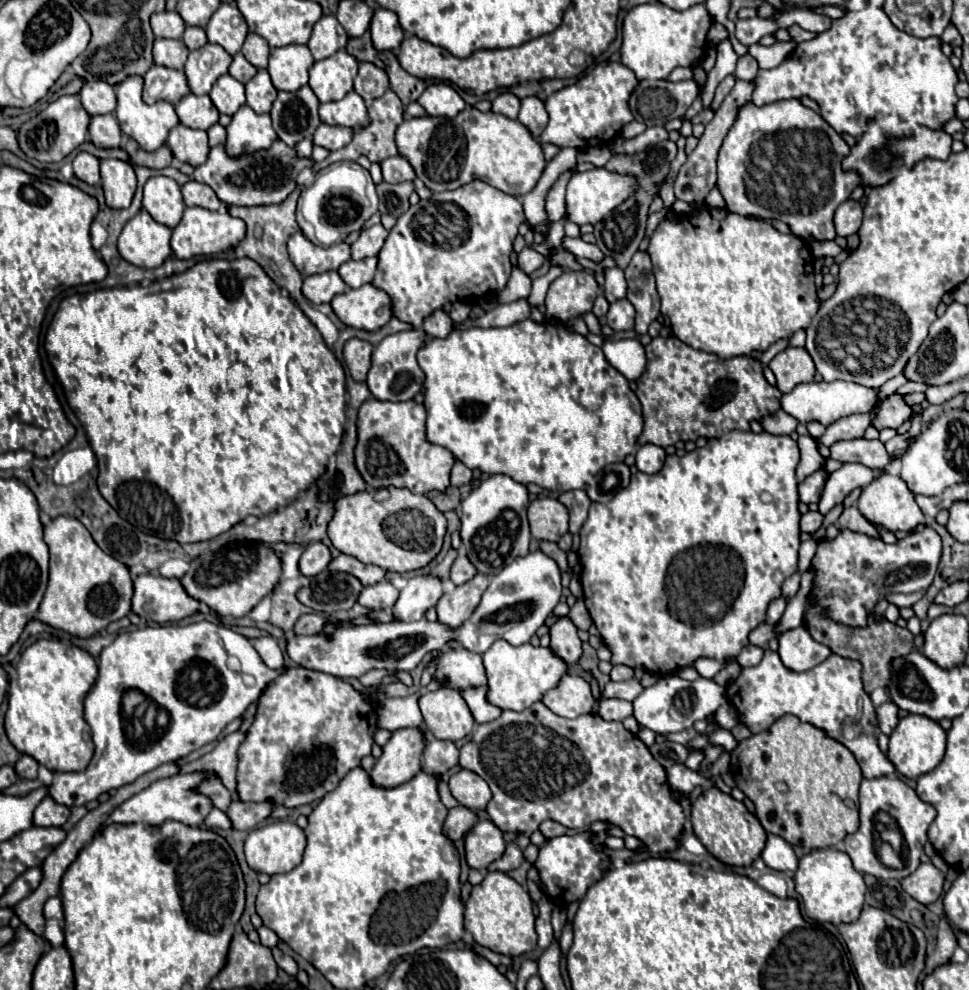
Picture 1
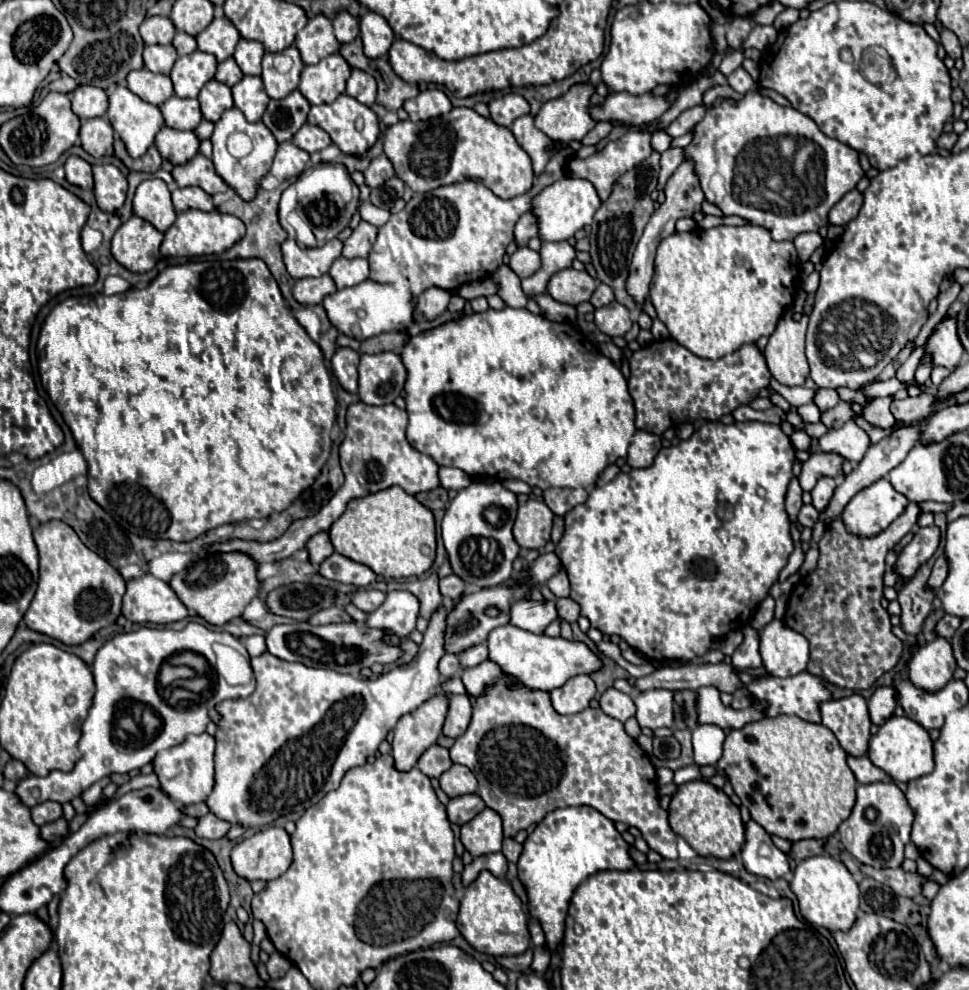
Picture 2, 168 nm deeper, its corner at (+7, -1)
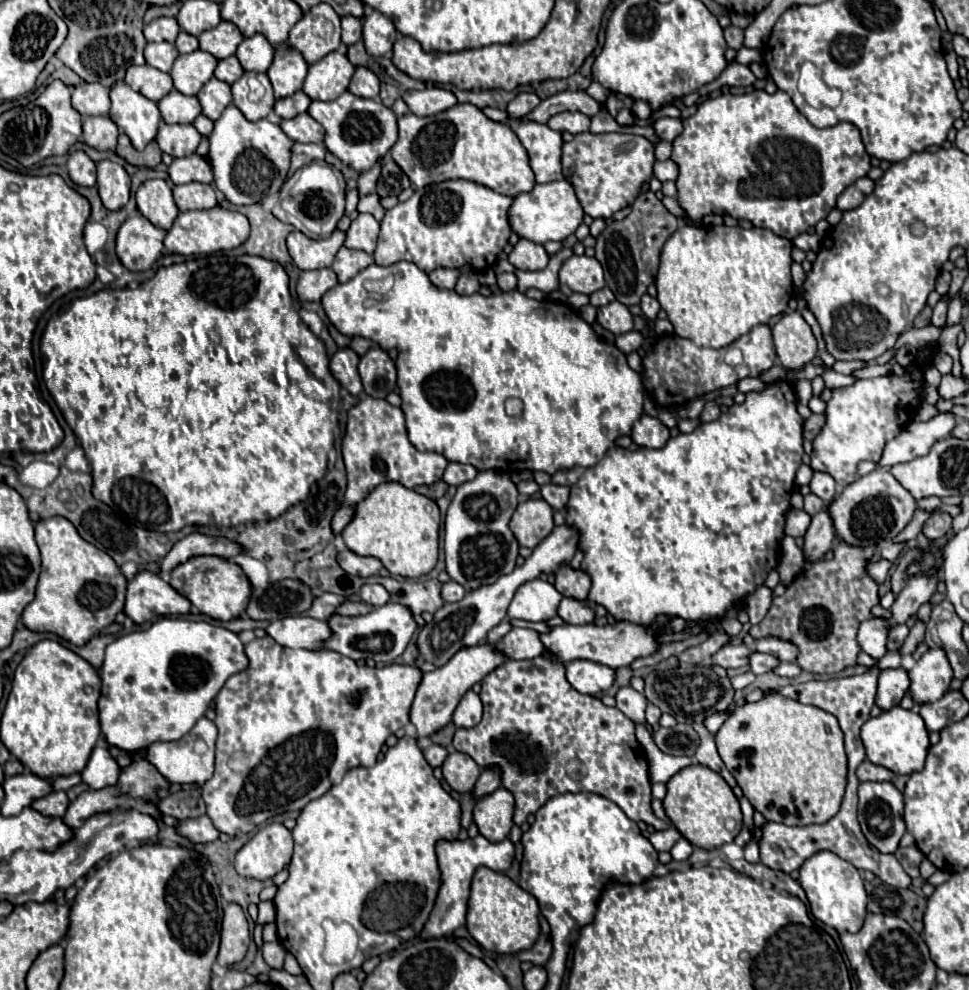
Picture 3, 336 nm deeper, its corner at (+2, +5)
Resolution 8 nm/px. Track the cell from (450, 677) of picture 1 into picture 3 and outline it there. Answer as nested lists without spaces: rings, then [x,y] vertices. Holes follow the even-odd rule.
[[[504,621],[504,623],[496,625],[496,627],[494,627],[494,629],[488,633],[488,637],[486,637],[486,643],[488,643],[488,645],[494,645],[494,643],[496,643],[498,639],[502,639],[502,637],[504,637],[504,635],[506,635],[510,629],[512,629],[512,625],[510,625],[508,621]]]

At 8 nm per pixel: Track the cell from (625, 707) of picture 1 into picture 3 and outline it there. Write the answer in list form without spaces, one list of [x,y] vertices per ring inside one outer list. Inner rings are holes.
[[[620,687],[616,693],[616,707],[634,723],[644,723],[644,709],[646,709],[646,697],[632,687]]]

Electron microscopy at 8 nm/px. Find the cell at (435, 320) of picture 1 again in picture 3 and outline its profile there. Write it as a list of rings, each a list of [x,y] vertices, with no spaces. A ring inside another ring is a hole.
[[[438,269],[438,271],[432,271],[428,277],[430,277],[432,285],[434,285],[434,287],[438,287],[438,289],[454,289],[458,275],[460,275],[460,271],[446,271],[446,269]]]

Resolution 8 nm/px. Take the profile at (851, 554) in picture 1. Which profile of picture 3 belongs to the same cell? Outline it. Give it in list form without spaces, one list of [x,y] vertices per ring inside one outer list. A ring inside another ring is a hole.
[[[934,511],[934,513],[930,515],[930,519],[924,523],[922,533],[924,533],[930,541],[934,541],[934,539],[938,539],[940,535],[946,535],[946,533],[950,531],[950,527],[952,527],[952,517],[950,517],[948,513],[938,513],[938,511]]]

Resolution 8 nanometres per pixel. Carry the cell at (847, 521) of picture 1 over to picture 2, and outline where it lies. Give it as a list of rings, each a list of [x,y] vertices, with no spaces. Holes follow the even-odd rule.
[[[909,503],[905,513],[889,525],[883,533],[875,537],[857,537],[849,533],[841,519],[835,519],[827,529],[825,535],[819,539],[819,565],[811,575],[805,575],[799,579],[799,583],[793,587],[787,603],[787,611],[783,617],[783,623],[801,633],[809,641],[809,665],[807,671],[815,677],[821,677],[827,683],[847,687],[853,691],[869,689],[877,677],[881,677],[885,671],[891,671],[901,653],[903,653],[903,641],[891,631],[889,613],[881,607],[883,597],[883,573],[885,573],[885,555],[889,549],[893,549],[899,539],[909,533],[913,525],[917,525],[919,509],[917,503]]]

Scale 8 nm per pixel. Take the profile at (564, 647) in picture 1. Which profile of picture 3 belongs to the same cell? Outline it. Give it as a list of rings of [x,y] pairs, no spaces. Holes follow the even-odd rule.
[[[562,565],[556,571],[554,587],[564,597],[570,597],[576,601],[586,601],[588,591],[590,591],[590,577],[584,571],[572,571],[568,565]]]

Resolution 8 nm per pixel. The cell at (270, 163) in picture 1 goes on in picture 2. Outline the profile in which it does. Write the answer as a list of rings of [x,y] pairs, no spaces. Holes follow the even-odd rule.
[[[197,153],[193,157],[193,161],[185,163],[185,165],[175,165],[175,169],[171,171],[175,183],[179,187],[189,187],[189,185],[197,185],[201,187],[205,193],[215,195],[215,193],[223,193],[229,187],[225,185],[225,181],[215,173],[213,169],[213,161],[203,157],[201,153]]]

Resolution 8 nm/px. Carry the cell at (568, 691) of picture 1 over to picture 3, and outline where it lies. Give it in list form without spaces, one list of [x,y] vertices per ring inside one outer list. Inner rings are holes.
[[[578,659],[574,663],[566,663],[566,679],[578,693],[598,695],[614,683],[614,671],[610,671],[610,667]]]

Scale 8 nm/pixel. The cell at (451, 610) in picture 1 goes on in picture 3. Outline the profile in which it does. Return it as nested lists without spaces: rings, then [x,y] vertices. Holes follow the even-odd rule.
[[[268,635],[262,639],[254,639],[250,643],[246,643],[246,657],[250,661],[250,667],[238,675],[232,675],[224,687],[220,689],[220,709],[218,709],[218,697],[216,701],[216,727],[220,731],[218,741],[216,741],[216,771],[212,775],[210,781],[204,783],[202,787],[202,797],[206,803],[206,813],[212,819],[212,823],[216,825],[218,831],[228,833],[228,835],[242,835],[246,833],[246,829],[250,827],[250,831],[254,827],[258,827],[260,823],[264,823],[266,819],[274,817],[274,815],[282,815],[288,811],[300,811],[302,807],[306,807],[306,803],[322,797],[332,785],[340,783],[344,773],[348,769],[354,767],[370,767],[376,763],[376,755],[380,753],[384,741],[388,739],[388,735],[396,733],[400,727],[404,727],[408,723],[408,711],[410,711],[410,703],[418,691],[418,685],[422,681],[422,671],[416,665],[386,665],[382,669],[376,667],[358,667],[352,659],[338,655],[336,651],[292,651],[286,649],[278,643],[274,643],[274,639],[270,639]]]

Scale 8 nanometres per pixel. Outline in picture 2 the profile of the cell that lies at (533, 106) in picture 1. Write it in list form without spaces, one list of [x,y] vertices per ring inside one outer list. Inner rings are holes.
[[[523,115],[519,117],[513,125],[511,125],[511,133],[517,139],[517,143],[529,153],[531,161],[533,161],[533,171],[535,177],[541,175],[541,171],[545,169],[545,165],[549,163],[549,159],[553,157],[553,153],[557,153],[555,141],[551,141],[549,137],[545,137],[545,133],[541,133],[531,115]]]

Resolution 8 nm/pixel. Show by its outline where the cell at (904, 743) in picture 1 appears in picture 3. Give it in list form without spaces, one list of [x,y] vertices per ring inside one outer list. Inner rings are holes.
[[[898,705],[890,711],[884,711],[880,717],[870,717],[862,725],[860,737],[866,747],[866,759],[894,771],[896,775],[912,775],[914,771],[922,771],[926,763],[930,739],[924,719],[916,711],[906,711]]]

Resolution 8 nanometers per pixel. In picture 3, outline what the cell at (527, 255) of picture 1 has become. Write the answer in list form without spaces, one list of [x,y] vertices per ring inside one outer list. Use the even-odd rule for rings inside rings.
[[[520,239],[512,253],[508,255],[508,261],[516,267],[516,269],[526,269],[526,271],[538,271],[544,269],[548,263],[548,253],[544,251],[544,247],[540,243],[528,241],[528,239]]]

